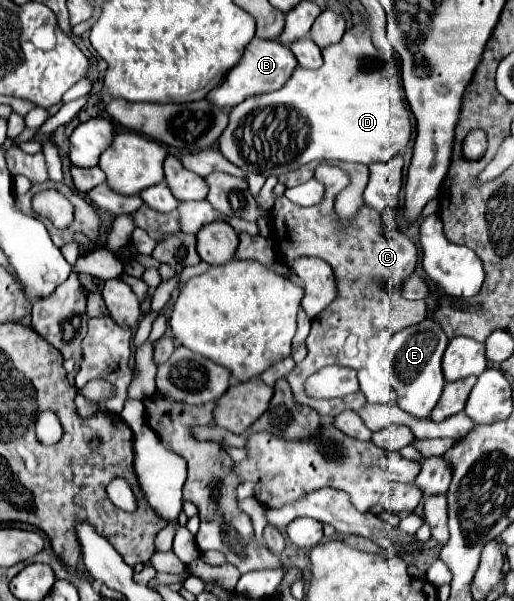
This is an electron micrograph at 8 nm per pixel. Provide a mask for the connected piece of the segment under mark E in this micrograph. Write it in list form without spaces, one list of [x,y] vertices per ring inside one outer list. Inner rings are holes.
[[[425,318],[423,322],[407,326],[401,332],[395,332],[391,336],[391,342],[385,348],[385,354],[381,356],[381,370],[383,370],[383,382],[397,392],[399,408],[403,408],[405,412],[413,416],[429,418],[445,386],[441,360],[443,360],[447,344],[449,340],[441,324],[435,322],[433,318]]]

